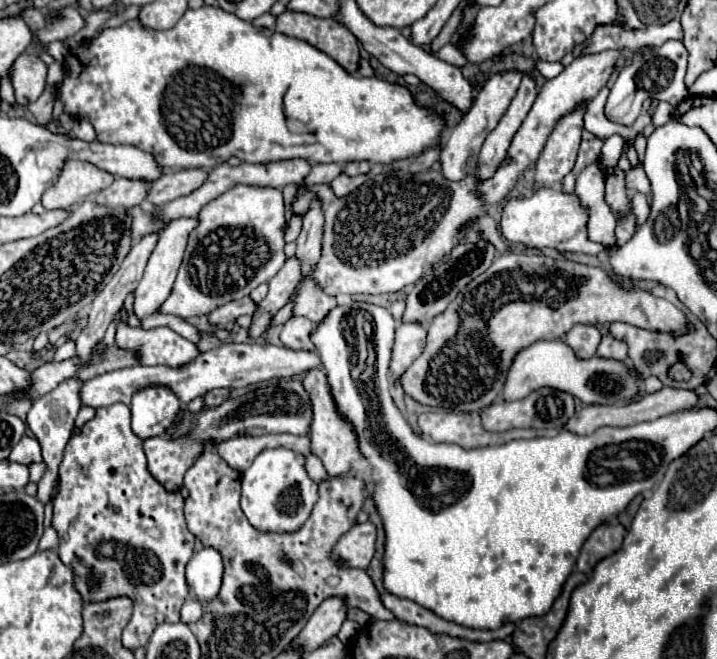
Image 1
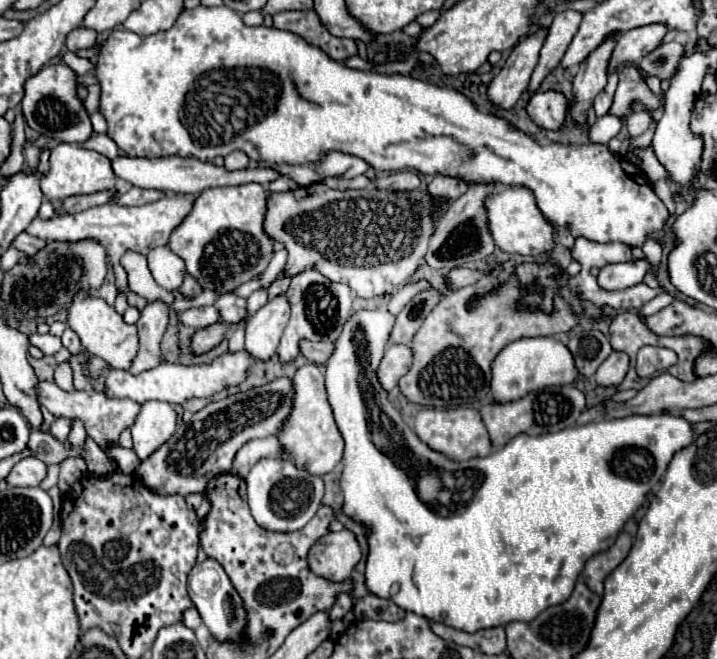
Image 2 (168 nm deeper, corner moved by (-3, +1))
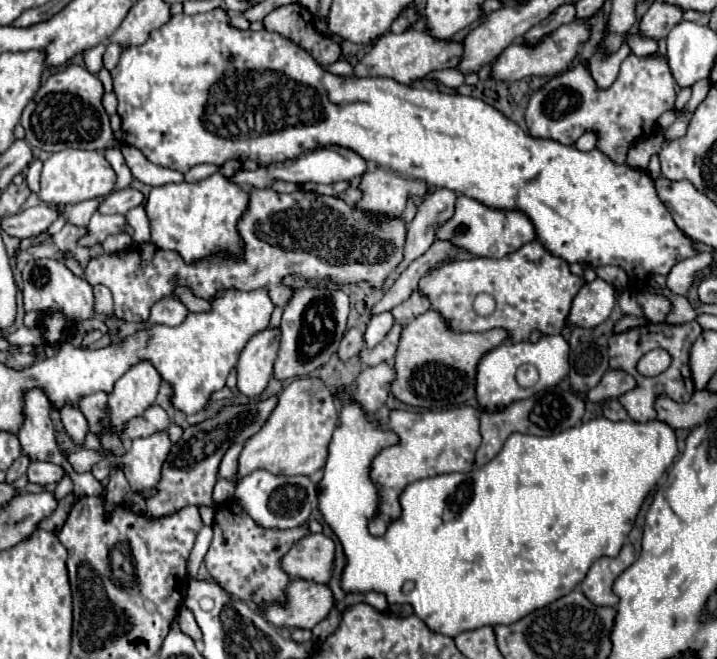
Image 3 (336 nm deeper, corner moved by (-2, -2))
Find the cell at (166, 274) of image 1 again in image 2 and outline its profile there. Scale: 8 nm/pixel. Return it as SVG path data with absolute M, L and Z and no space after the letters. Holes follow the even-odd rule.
M162 301L148 303L142 311L136 327L138 327L138 355L134 357L130 365L130 373L138 375L142 371L148 371L150 367L158 367L158 363L164 363L164 357L160 353L160 341L168 325L168 305Z

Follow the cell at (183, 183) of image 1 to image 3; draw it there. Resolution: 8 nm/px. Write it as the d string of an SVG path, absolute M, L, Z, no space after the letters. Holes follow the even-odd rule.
M125 188L125 190L119 190L119 192L113 192L109 194L101 206L99 206L99 212L101 214L127 214L131 208L135 206L141 206L145 200L145 196L135 190L135 188Z

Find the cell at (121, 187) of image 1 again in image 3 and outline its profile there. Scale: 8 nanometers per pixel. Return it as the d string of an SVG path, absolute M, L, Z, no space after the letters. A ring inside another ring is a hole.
M39 204L33 208L27 208L15 216L7 216L3 220L3 228L17 238L25 238L25 236L33 236L39 234L43 230L47 230L59 216L65 214L65 206L47 206L47 204Z

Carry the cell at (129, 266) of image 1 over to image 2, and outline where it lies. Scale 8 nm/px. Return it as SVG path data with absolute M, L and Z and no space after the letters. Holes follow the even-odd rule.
M58 417L58 419L52 423L52 427L50 427L50 433L52 433L56 439L60 439L60 441L66 441L66 437L68 437L68 431L70 431L70 425L72 425L72 421L70 421L70 419Z

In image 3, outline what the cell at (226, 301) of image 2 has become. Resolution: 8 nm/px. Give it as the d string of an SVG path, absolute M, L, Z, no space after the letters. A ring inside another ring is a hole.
M177 288L177 296L179 296L179 300L181 300L191 312L211 312L209 300L197 298L197 296L193 296L189 290L185 290L185 288Z

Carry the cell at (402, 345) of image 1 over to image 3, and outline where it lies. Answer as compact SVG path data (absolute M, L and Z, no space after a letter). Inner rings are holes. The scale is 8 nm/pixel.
M381 362L377 366L363 366L359 378L355 380L353 396L361 406L375 414L387 400L391 392L391 382L395 380L395 368L391 362Z

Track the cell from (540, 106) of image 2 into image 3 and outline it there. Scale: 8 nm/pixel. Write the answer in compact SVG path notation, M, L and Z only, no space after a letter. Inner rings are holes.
M629 54L619 70L615 84L609 90L597 90L585 64L577 64L561 76L551 78L543 88L531 94L525 120L535 138L551 138L561 144L575 144L585 130L597 132L597 148L613 162L623 164L627 150L657 128L657 118L673 108L675 82L667 60L637 58Z

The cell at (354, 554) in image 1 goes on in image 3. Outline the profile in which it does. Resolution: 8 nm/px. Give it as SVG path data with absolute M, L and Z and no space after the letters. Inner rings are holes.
M309 534L289 550L285 556L285 572L293 578L329 584L333 576L335 542L325 534Z

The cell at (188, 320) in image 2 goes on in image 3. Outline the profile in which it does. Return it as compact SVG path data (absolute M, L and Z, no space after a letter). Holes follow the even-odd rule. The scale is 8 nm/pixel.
M165 298L157 302L151 310L151 322L153 324L165 324L165 326L179 326L189 316L187 306L181 300Z

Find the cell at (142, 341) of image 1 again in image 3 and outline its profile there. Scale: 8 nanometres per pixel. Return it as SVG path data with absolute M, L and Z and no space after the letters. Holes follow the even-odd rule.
M31 260L23 268L23 294L29 296L25 302L25 310L39 310L39 312L61 312L69 322L91 320L97 318L95 312L95 296L89 282L77 278L61 260Z

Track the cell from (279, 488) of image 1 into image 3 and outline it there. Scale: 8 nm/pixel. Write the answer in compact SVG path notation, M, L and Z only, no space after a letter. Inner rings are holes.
M255 470L237 482L235 498L263 528L287 530L305 524L311 516L313 502L317 504L317 484L313 484L307 476L275 476L267 470Z

